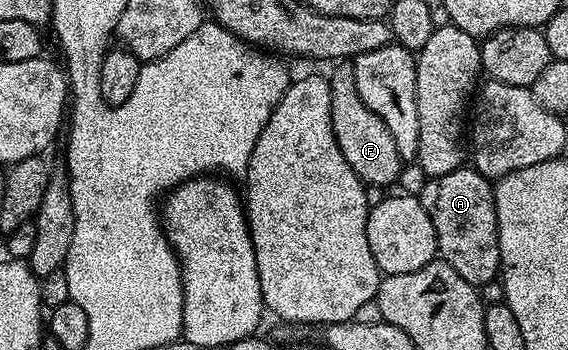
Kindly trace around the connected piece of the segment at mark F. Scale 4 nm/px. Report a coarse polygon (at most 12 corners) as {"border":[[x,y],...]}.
{"border":[[337,66],[331,126],[347,166],[389,186],[403,167],[383,118]]}

